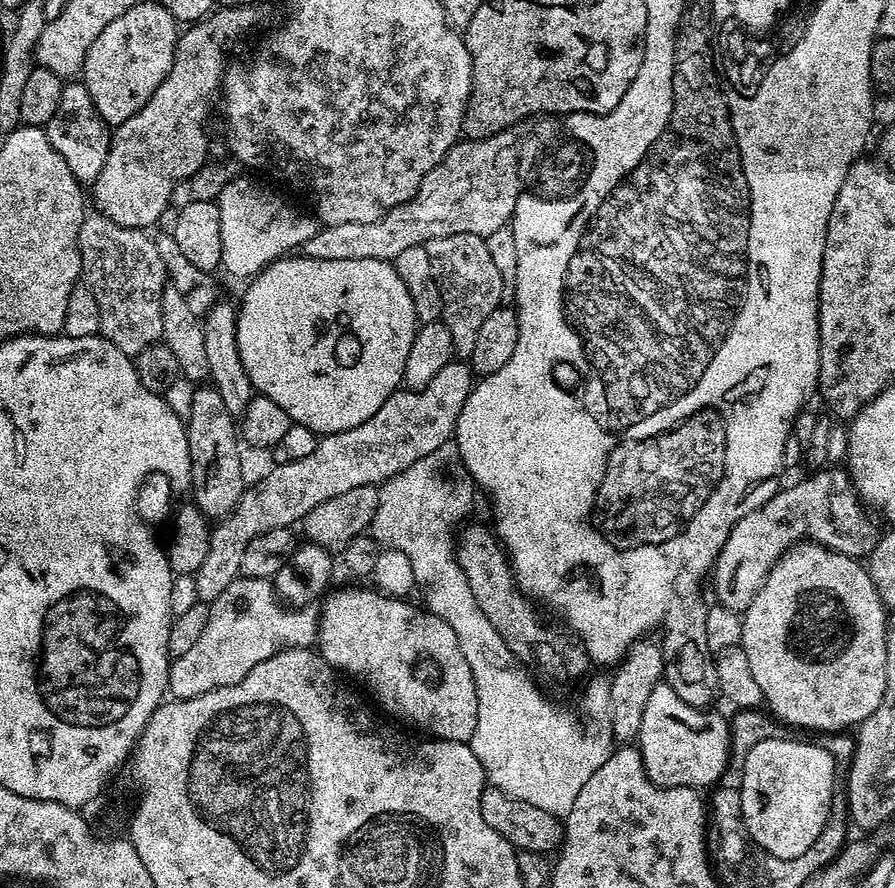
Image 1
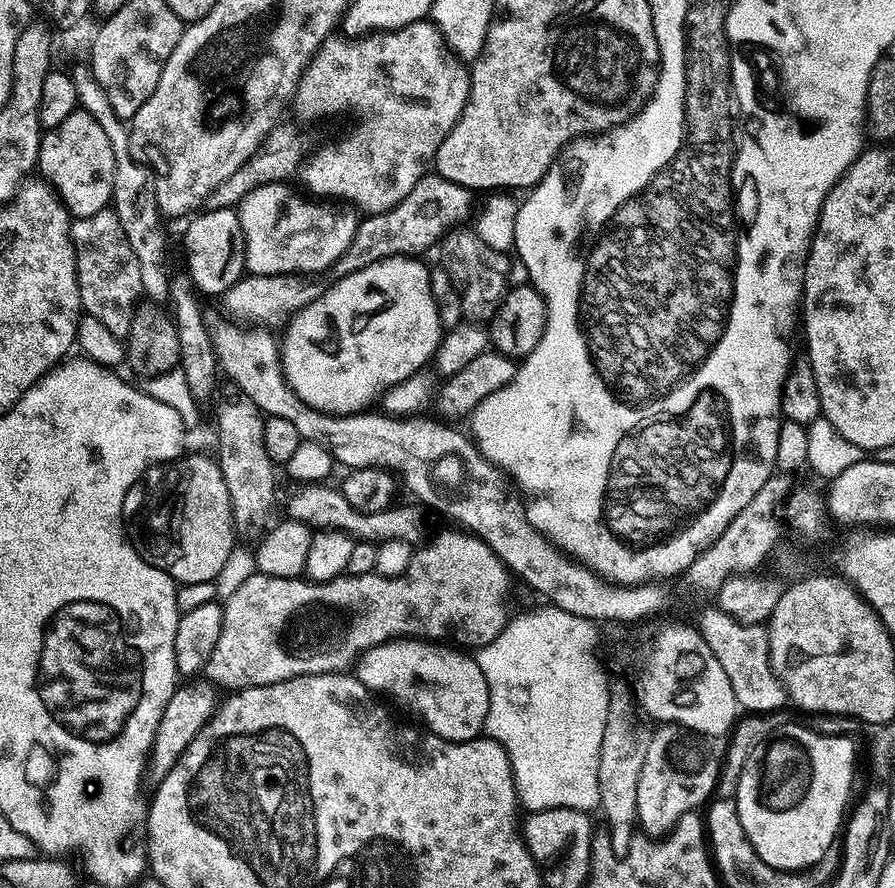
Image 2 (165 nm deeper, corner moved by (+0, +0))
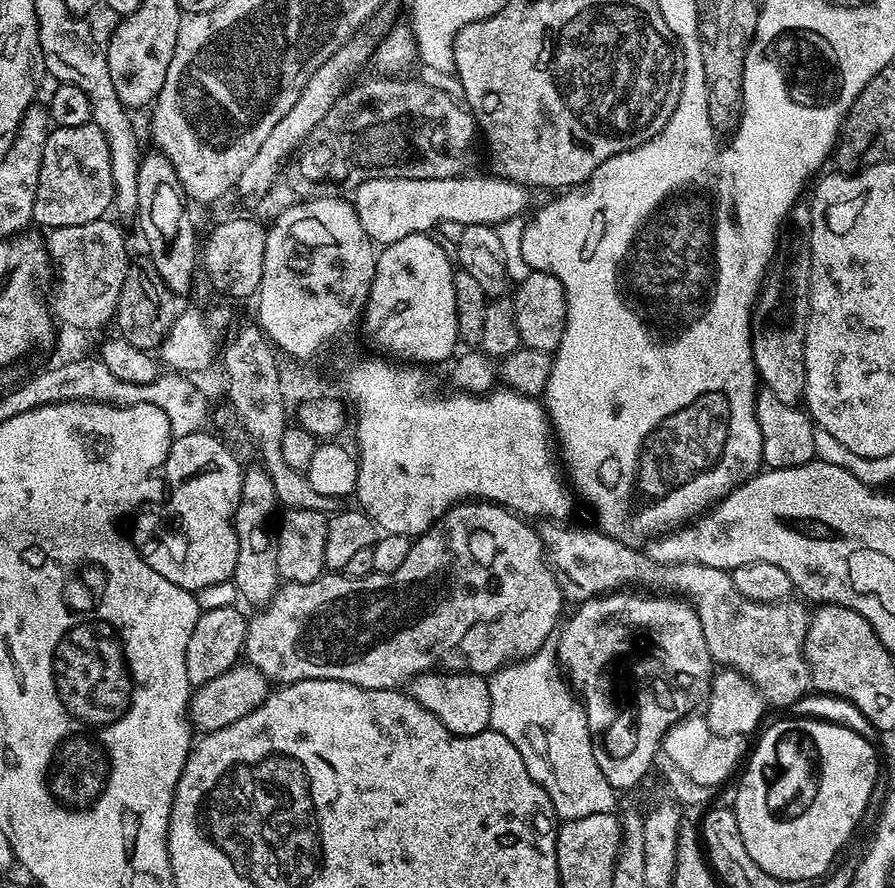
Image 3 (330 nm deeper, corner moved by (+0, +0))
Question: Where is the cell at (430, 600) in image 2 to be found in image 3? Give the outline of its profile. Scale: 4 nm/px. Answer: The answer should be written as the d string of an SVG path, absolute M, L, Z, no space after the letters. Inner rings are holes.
M461 502L445 512L444 517L437 520L427 532L412 540L412 552L390 574L375 573L366 578L350 578L343 574L325 574L314 582L305 584L289 584L277 588L274 598L269 604L263 605L260 612L248 621L246 638L244 639L243 655L247 663L254 665L270 682L281 685L296 684L300 680L341 680L357 684L363 688L394 688L399 689L403 682L411 681L413 676L421 672L443 670L446 672L473 672L476 676L485 678L497 672L505 664L513 663L525 656L530 656L543 647L548 635L557 627L556 619L560 611L566 607L564 592L556 580L556 574L546 559L544 543L540 541L539 531L528 526L529 521L513 514L503 504L491 502Z

